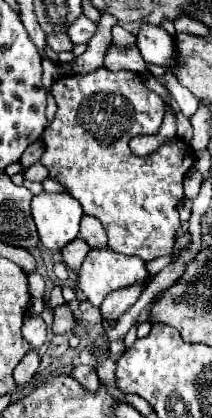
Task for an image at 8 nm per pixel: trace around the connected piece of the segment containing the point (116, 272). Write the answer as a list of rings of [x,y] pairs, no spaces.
[[[90,250],[78,270],[78,288],[92,306],[100,306],[110,292],[146,278],[148,272],[140,258],[114,250]]]

